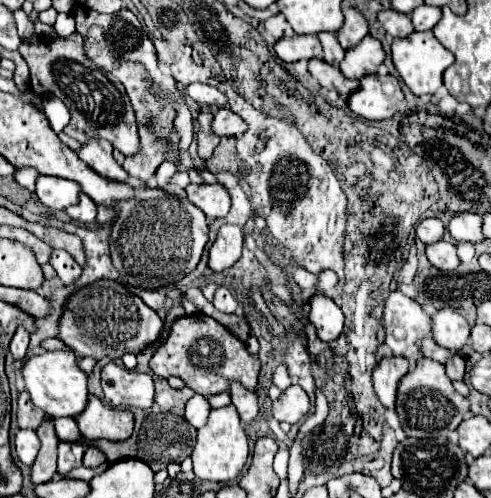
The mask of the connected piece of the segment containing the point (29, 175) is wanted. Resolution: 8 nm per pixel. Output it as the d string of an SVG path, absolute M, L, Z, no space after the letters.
M17 167L13 177L15 177L15 181L17 181L21 187L33 191L33 183L35 183L37 175L39 175L39 173L37 173L35 167Z

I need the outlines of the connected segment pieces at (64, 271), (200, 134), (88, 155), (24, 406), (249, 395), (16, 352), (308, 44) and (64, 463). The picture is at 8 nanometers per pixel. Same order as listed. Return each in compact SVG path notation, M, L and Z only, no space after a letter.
M53 249L51 265L55 267L55 271L61 277L63 285L71 285L71 283L75 283L81 277L81 267L75 263L75 259L67 251Z
M201 111L197 115L197 121L199 121L199 131L195 133L197 153L205 161L205 159L209 159L213 155L213 149L217 147L219 137L213 135L213 131L211 131L211 121L213 121L213 113L211 111Z
M97 135L87 139L81 145L77 155L81 161L85 161L91 169L95 169L99 175L105 175L107 179L127 181L127 177L129 177L125 173L125 169L113 159L113 147L105 139L99 139Z
M23 391L19 395L19 409L17 409L17 423L19 423L19 427L21 429L35 429L35 427L39 427L43 417L45 417L45 413L39 407L35 407L31 403L31 399L29 399L29 393Z
M231 383L231 391L229 393L231 393L233 405L237 407L237 413L241 417L241 423L243 425L251 423L259 415L257 395L253 391L247 391L241 383Z
M19 327L17 333L11 339L11 355L13 355L15 361L23 361L25 359L27 345L29 345L29 333L23 327Z
M305 35L283 37L275 43L275 53L283 63L313 59L321 57L321 43L317 37L305 37Z
M59 443L59 461L57 461L57 473L65 475L75 467L81 467L85 445L81 443Z

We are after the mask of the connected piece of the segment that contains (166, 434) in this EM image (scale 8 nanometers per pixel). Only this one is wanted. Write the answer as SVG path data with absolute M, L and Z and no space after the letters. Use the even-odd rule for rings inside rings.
M163 341L159 343L153 343L149 347L145 347L145 351L141 351L137 355L139 359L139 365L137 365L137 371L143 371L143 373L149 373L153 379L155 379L155 403L151 409L145 409L141 411L141 417L135 419L135 431L133 435L127 439L127 441L99 441L99 443L93 443L93 441L81 441L81 443L91 443L95 447L99 447L107 457L109 457L109 463L115 463L119 459L141 459L145 461L153 471L161 471L161 469L167 469L169 463L181 463L183 459L187 459L191 455L191 447L193 447L193 441L195 441L195 435L197 431L185 421L183 417L183 407L187 403L187 399L193 395L191 389L171 389L167 379L155 375L149 367L149 359L155 355L157 347L161 345ZM139 431L141 431L141 443L139 443Z

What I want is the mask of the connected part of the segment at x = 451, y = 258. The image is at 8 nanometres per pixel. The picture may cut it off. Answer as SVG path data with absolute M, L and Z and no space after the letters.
M439 241L433 245L427 245L427 259L431 261L431 265L435 265L437 269L443 271L453 271L459 267L459 257L457 257L457 249L453 243L449 241Z

